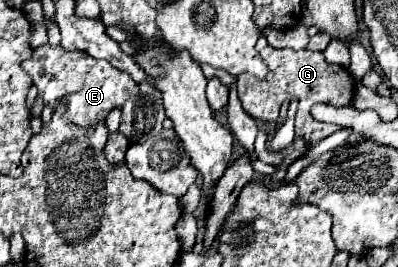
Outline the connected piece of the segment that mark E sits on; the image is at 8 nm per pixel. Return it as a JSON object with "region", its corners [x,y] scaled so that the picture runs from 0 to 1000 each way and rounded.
{"region":[[[118,157],[83,180],[78,210],[58,225],[53,247],[78,285],[83,322],[93,330],[93,367],[133,412],[143,412],[163,375],[163,442],[183,464],[198,464],[204,479],[229,479],[234,464],[259,457],[279,412],[304,404],[324,360],[344,352],[349,330],[324,277],[299,270],[274,232],[214,210],[214,195],[193,187],[163,195],[153,165],[128,172]]]}

